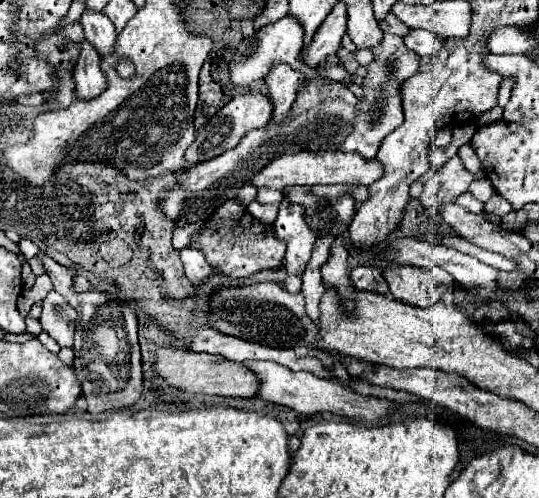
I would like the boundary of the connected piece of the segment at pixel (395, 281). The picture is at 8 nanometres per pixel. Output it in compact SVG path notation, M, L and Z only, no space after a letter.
M390 266L384 272L390 294L408 304L428 308L438 302L446 290L452 290L454 278L442 268Z

